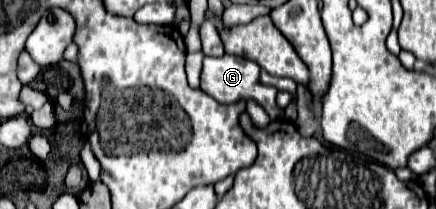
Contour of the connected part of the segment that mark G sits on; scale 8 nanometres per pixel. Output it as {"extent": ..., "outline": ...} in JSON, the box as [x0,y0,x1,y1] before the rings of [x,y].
{"extent":[200,53,282,119],"outline":[[[228,53],[222,57],[204,57],[202,73],[200,73],[200,89],[206,95],[210,95],[212,99],[216,99],[218,103],[234,103],[238,99],[254,99],[256,103],[260,103],[266,109],[270,119],[282,117],[282,109],[276,105],[278,91],[270,85],[262,85],[258,81],[258,75],[260,75],[260,67],[246,57],[228,55]]]}

